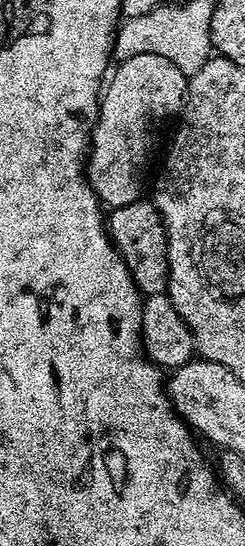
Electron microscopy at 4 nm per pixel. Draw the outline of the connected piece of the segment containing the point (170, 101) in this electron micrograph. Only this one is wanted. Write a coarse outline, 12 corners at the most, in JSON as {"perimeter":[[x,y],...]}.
{"perimeter":[[158,53],[119,60],[98,103],[88,184],[145,198],[156,138],[189,80]]}

